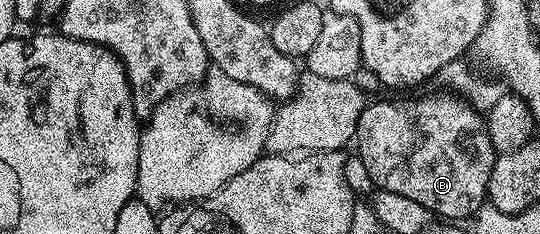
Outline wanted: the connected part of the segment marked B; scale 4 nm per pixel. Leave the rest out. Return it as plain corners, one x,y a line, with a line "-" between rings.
439,94
443,95
370,102
359,117
355,146
374,188
411,197
411,201
419,201
431,213
442,211
445,215
473,217
480,207
486,206
491,169
499,152
493,148
489,130
485,128
484,114
456,94

